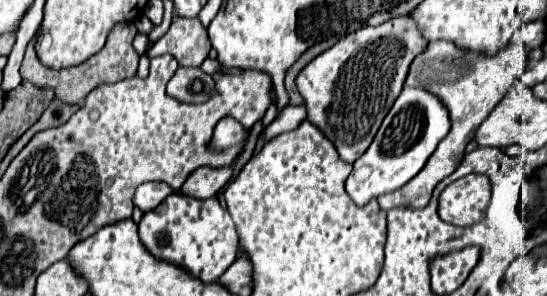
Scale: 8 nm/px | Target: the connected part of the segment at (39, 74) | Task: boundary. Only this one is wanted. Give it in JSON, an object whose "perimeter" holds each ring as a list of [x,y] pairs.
{"perimeter":[[[134,22],[116,24],[112,28],[112,32],[108,34],[104,48],[96,56],[92,56],[92,60],[86,60],[84,64],[80,64],[76,68],[66,68],[66,70],[60,70],[60,72],[56,72],[52,68],[44,68],[44,64],[40,64],[40,58],[36,56],[36,50],[34,50],[34,42],[36,42],[36,38],[34,38],[26,48],[26,56],[24,56],[22,62],[22,78],[30,80],[32,84],[36,84],[40,88],[52,88],[56,92],[56,98],[60,98],[66,104],[82,104],[82,92],[84,92],[84,98],[86,98],[88,92],[92,92],[92,88],[96,88],[98,84],[120,82],[124,78],[136,76],[138,58],[140,58],[140,54],[132,48],[132,40],[134,40],[136,34],[138,32],[136,32]]]}

